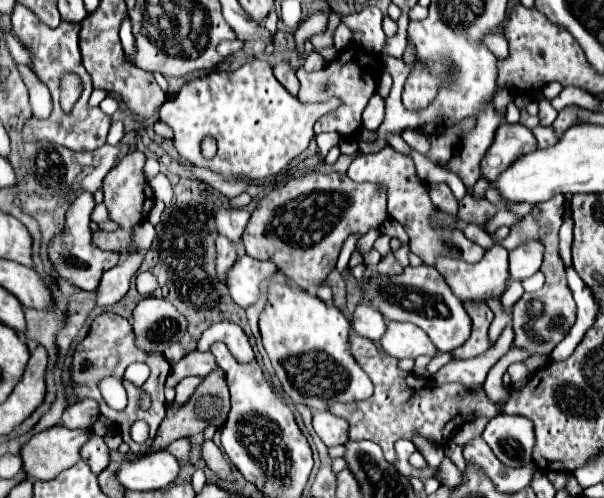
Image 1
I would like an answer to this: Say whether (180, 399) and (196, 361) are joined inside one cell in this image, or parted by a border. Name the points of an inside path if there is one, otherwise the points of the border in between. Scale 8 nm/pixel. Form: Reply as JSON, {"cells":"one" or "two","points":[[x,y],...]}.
{"cells":"two","points":[[175,389],[177,387],[177,384],[187,376],[203,377]]}

